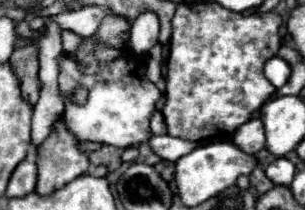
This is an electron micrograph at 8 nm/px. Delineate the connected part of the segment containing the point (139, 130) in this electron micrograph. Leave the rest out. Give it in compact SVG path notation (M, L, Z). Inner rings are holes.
M64 53L60 55L60 89L64 93L66 111L64 111L64 123L66 129L78 139L78 141L96 141L96 143L108 143L114 147L132 147L140 145L142 141L148 141L150 137L150 113L156 107L156 101L160 99L160 89L146 79L146 63L142 57L120 57L106 65L102 65L102 71L94 77L84 77L76 63L68 59ZM84 85L90 91L90 99L86 105L74 105L66 93L72 93L74 87Z

